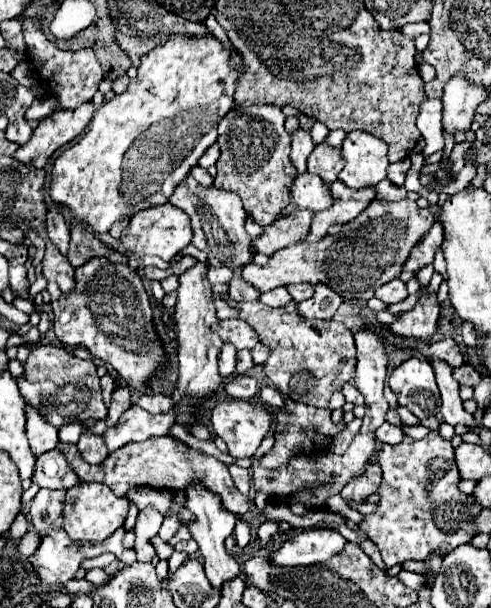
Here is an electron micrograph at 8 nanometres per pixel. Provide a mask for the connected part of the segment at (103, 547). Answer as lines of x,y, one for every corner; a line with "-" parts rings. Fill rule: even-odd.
53,529
53,531
49,531
49,533
41,539
41,545
39,545
39,549
35,551
35,555
29,559
29,565
37,571
39,579
41,579
43,583
47,583
47,585
63,585
63,583
67,583
69,579
75,577
75,573
79,570
83,560
97,557
97,555
101,555
101,553
109,553
109,551
115,554
116,558
123,564
131,565
137,560
136,553
133,548
127,549
121,545
123,535
125,535
125,531
121,529
121,531
115,531
115,535
111,535
111,537
109,537
107,541
103,541
103,543
86,543
83,546
75,543
75,541
71,541
63,529

